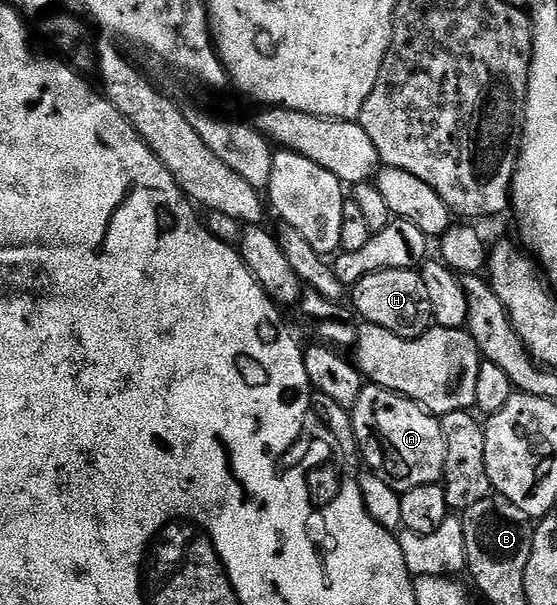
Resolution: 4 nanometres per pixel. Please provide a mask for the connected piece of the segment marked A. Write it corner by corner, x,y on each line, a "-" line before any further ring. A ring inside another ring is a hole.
365,384
362,395
350,407
354,431
368,456
367,468
379,470
398,491
437,484
446,467
446,439
439,420
429,413
419,401
412,401
380,385
-
380,457
384,462
380,465

